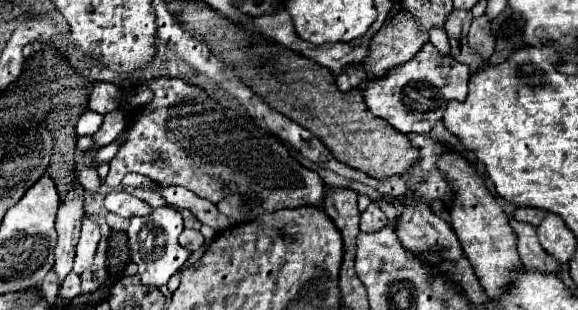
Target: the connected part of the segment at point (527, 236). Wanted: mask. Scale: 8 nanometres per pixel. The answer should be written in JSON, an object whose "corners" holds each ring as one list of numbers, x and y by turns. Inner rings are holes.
{"corners":[[510,218,510,226,518,236,516,248,518,248,520,260,526,268,542,270,542,272,558,272,560,264,550,254,546,254,546,250,540,246,534,226,530,226,526,222,518,222,516,218]]}

